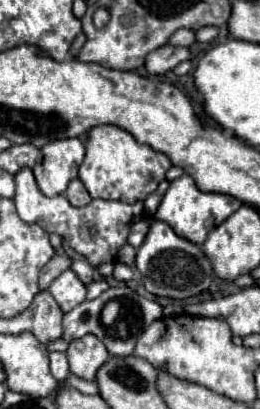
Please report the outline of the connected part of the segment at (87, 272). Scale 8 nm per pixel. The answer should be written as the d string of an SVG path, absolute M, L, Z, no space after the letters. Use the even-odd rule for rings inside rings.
M75 260L75 262L71 264L71 268L75 270L75 274L79 276L79 280L81 280L83 284L89 284L89 282L93 280L93 268L91 268L89 264L81 264L81 260Z

